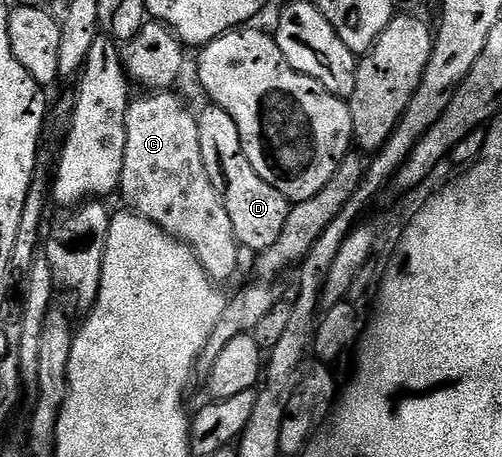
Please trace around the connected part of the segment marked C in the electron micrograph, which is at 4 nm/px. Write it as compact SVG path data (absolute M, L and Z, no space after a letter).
M156 89L151 93L140 93L128 104L126 113L126 153L122 157L122 173L118 195L124 198L127 210L149 219L172 235L178 242L185 243L200 263L208 278L213 281L228 279L240 263L241 248L234 237L234 225L230 225L230 213L222 205L220 195L210 185L206 169L202 165L202 149L198 149L198 125L196 115L182 100L168 89Z

